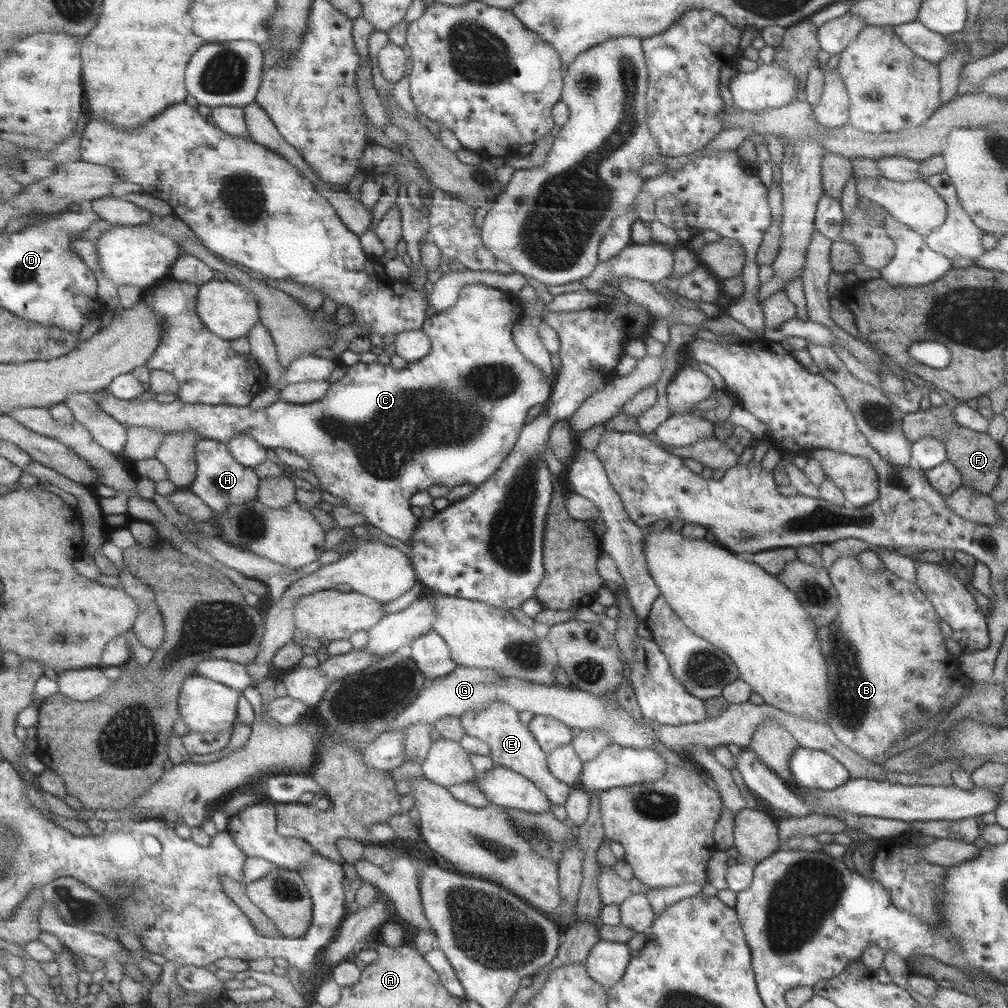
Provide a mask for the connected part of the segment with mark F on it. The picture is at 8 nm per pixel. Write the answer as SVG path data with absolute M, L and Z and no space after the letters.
M944 403L939 407L931 406L924 411L904 413L903 434L910 443L921 438L938 438L943 443L946 461L950 462L961 475L962 485L980 494L989 495L997 485L999 470L1007 463L1003 448L986 432L975 432L959 426L953 420L950 406Z

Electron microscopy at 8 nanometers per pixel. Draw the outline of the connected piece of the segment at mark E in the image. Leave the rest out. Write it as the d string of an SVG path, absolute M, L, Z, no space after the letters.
M493 702L491 706L481 712L467 712L460 718L467 735L478 737L489 744L490 757L493 758L496 767L509 768L526 776L547 794L553 806L558 804L564 806L573 786L565 784L551 773L547 754L531 733L529 724L521 722L521 716L517 710L513 710L513 707L509 706L507 702Z

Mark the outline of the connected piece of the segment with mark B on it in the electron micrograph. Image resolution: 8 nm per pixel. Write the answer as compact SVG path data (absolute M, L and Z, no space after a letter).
M840 556L837 557L831 566L826 569L830 577L831 584L838 592L838 615L833 623L825 627L818 627L817 638L820 650L823 652L825 662L827 662L827 694L829 694L829 715L825 719L825 724L831 728L834 736L839 739L844 746L847 746L851 752L859 754L861 758L871 761L882 755L891 748L898 740L907 739L910 735L921 731L923 726L931 722L939 722L953 706L961 699L963 689L968 687L968 679L960 671L959 661L956 657L950 655L945 649L945 638L939 630L941 621L933 608L932 602L925 596L925 593L914 583L899 578L889 569L883 567L880 571L870 571L866 569L859 561L857 556Z

